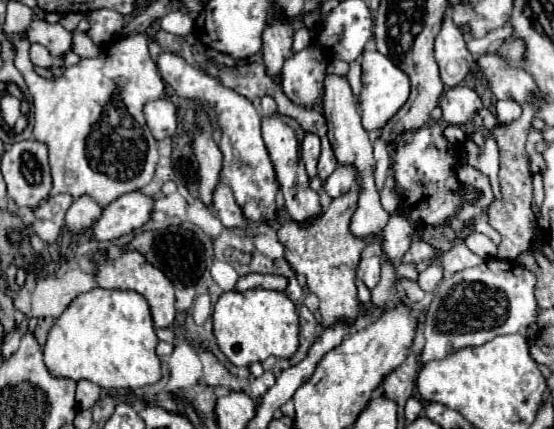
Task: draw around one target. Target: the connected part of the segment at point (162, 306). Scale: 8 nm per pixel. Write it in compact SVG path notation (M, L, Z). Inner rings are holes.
M125 251L121 253L115 261L107 253L99 253L95 259L97 267L97 283L103 289L127 289L127 291L137 291L143 295L151 307L153 323L157 329L161 327L171 327L175 321L175 293L173 293L173 283L153 265L145 263L145 257L137 251Z

